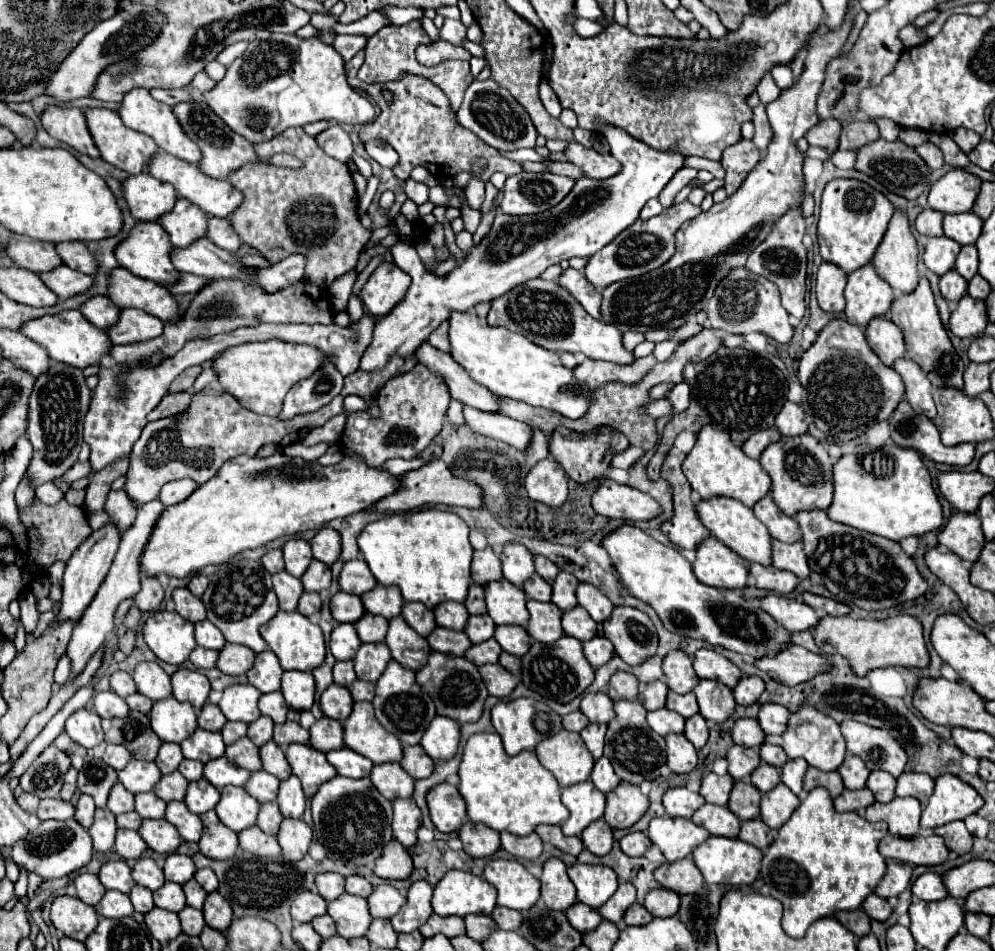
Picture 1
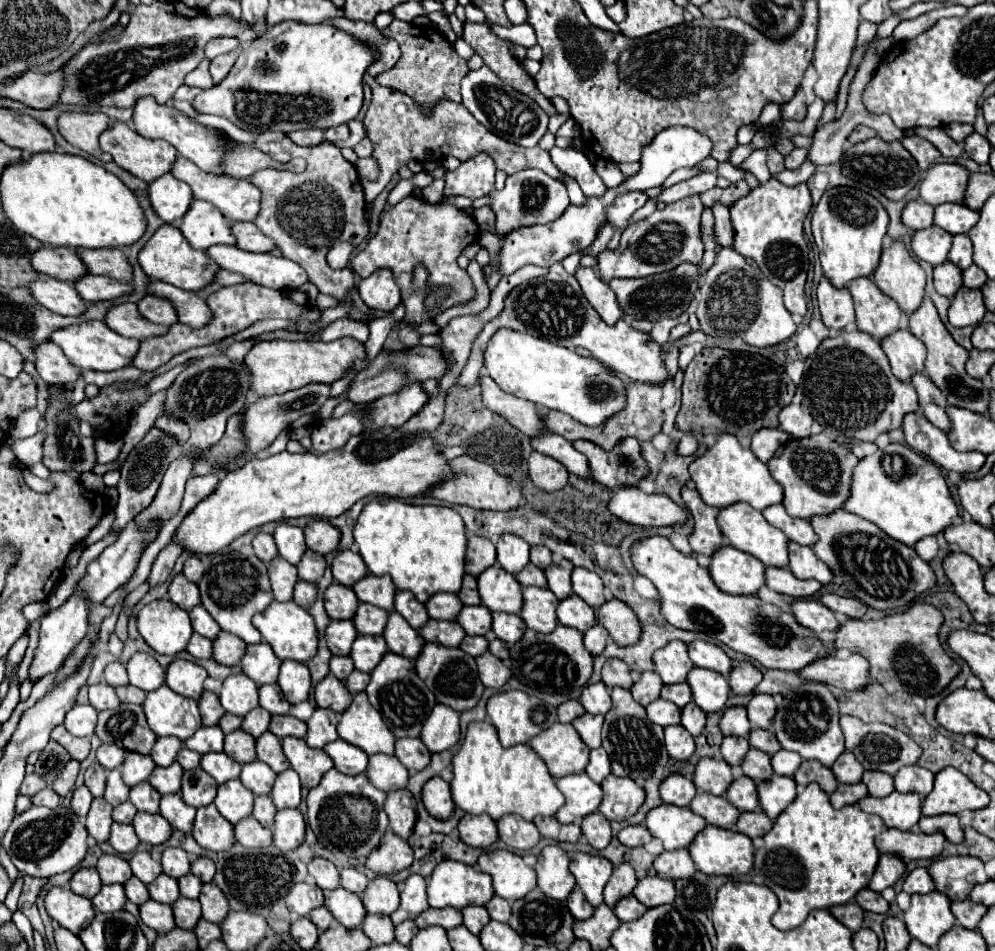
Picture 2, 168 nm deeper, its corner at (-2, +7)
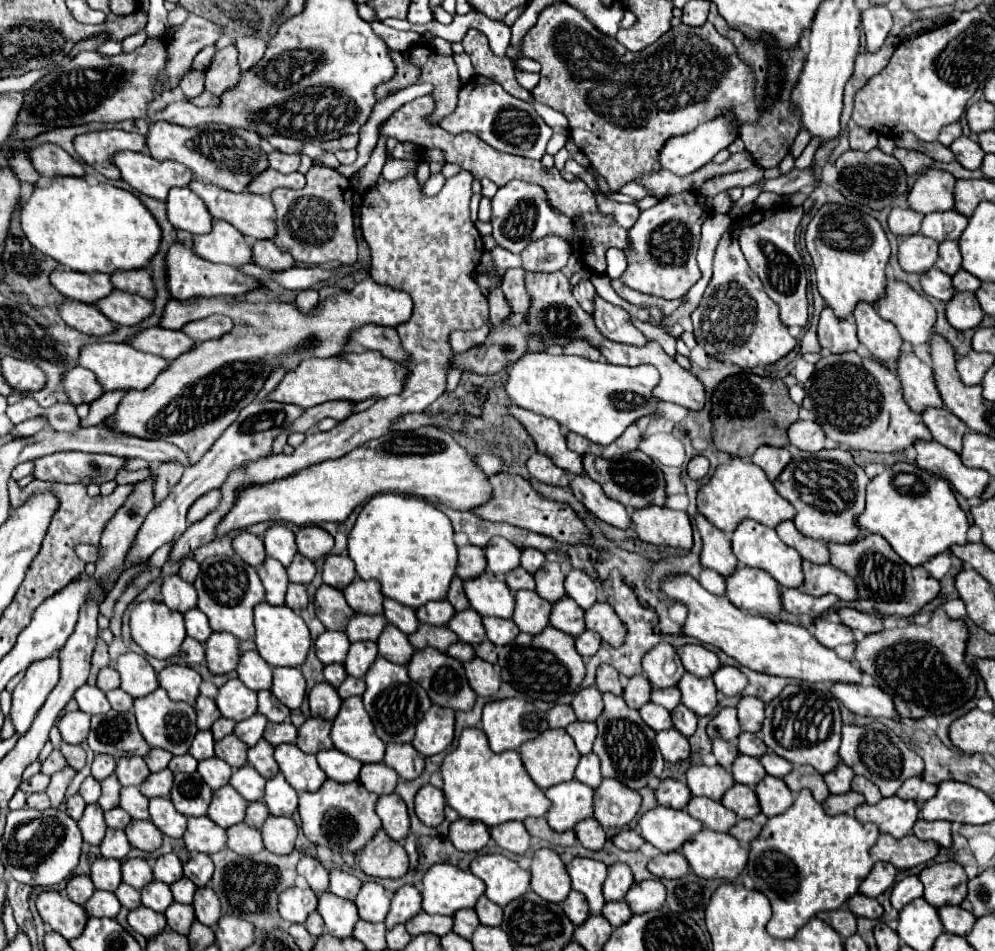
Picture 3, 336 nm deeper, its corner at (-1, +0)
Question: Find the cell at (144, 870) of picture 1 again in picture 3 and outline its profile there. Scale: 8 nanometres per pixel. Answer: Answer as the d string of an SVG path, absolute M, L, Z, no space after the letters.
M133 858L133 860L127 860L123 864L121 878L129 886L133 886L135 890L141 890L149 882L153 882L153 870L151 870L151 866L143 858Z

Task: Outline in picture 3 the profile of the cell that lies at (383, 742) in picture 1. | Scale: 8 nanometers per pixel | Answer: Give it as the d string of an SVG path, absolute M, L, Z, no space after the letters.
M359 696L341 702L341 710L333 720L331 740L337 750L363 764L383 762L385 744L375 734Z

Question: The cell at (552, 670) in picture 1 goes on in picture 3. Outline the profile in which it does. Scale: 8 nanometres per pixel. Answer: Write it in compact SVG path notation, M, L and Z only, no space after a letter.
M547 626L537 636L521 632L511 644L501 646L499 666L501 666L501 678L521 694L529 696L531 700L539 698L555 702L563 694L577 692L585 676L585 664L575 650L575 638L553 626Z

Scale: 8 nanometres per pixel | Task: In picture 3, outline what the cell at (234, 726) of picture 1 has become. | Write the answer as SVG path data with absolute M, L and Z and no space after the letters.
M219 718L213 726L211 726L211 732L213 732L213 738L215 740L221 740L225 738L227 734L233 734L233 728L235 728L235 722L229 720L229 718Z

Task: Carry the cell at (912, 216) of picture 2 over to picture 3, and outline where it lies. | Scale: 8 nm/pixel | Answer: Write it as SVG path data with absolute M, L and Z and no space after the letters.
M893 208L887 218L887 224L889 224L891 234L911 236L911 234L919 232L921 220L923 220L923 214L913 212L911 208Z

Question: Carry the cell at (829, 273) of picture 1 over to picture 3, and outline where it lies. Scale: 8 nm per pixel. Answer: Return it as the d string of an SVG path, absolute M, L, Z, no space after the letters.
M825 308L819 318L819 328L817 328L817 338L821 348L829 350L831 354L843 354L843 352L853 352L859 346L857 340L857 328L855 320L839 320L831 308Z

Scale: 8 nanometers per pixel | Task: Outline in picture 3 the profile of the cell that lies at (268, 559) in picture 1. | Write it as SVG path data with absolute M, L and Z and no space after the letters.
M239 532L235 538L233 538L233 550L241 556L241 560L245 560L247 564L251 566L259 566L263 564L265 560L265 548L263 548L263 542L259 536L251 534L251 532Z

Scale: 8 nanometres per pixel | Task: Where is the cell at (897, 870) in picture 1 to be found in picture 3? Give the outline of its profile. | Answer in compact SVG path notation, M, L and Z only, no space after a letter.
M877 862L873 866L873 870L869 872L869 876L861 882L859 892L865 894L865 896L869 896L869 898L877 898L887 888L893 886L895 876L897 876L897 870L889 862Z

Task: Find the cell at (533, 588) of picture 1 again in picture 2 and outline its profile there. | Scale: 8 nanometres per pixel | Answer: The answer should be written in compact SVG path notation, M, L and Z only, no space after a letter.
M528 563L518 575L516 575L518 583L522 587L530 587L530 585L536 585L536 587L548 587L548 581L546 581L546 575L542 569L538 569L536 565Z

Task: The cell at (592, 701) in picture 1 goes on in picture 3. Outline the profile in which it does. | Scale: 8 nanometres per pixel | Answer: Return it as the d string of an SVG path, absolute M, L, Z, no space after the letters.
M595 686L581 688L575 694L575 698L571 702L571 708L573 708L577 720L595 720L603 712L601 692Z

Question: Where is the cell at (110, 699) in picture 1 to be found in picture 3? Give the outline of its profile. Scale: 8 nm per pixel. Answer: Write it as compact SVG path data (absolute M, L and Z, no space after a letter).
M81 686L77 688L75 696L73 696L79 704L79 710L87 712L87 714L107 714L111 710L109 700L105 698L105 692L101 692L97 686Z

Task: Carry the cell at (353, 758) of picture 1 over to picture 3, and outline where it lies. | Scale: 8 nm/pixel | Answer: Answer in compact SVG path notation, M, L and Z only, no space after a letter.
M323 750L317 754L317 762L319 768L327 774L327 778L335 780L335 782L353 782L359 778L359 770L361 770L361 762L339 752L339 750Z

